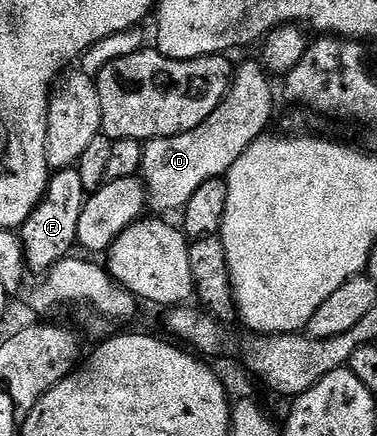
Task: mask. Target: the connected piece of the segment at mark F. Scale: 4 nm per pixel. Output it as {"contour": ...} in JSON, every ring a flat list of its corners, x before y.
{"contour":[[66,167,48,178,43,200,17,231,23,242,23,260,27,263,28,272,35,274,36,271,36,276,42,277,51,266,72,254,71,246,78,244,78,222,88,196,88,191,81,185,81,173,75,167]]}

